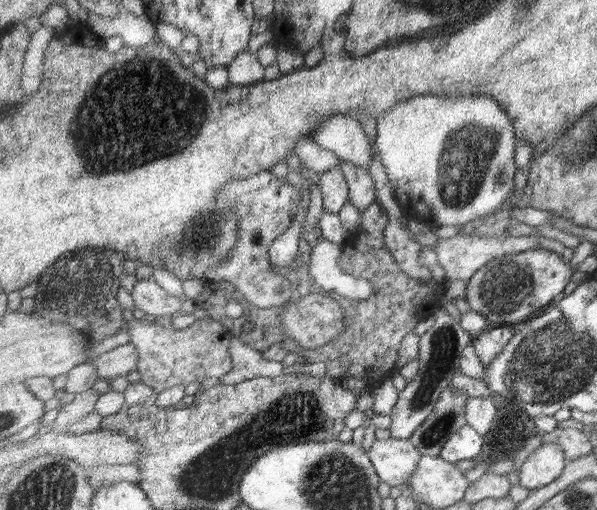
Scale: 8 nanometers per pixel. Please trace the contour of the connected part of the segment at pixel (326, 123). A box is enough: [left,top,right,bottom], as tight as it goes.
[311,115,373,170]

